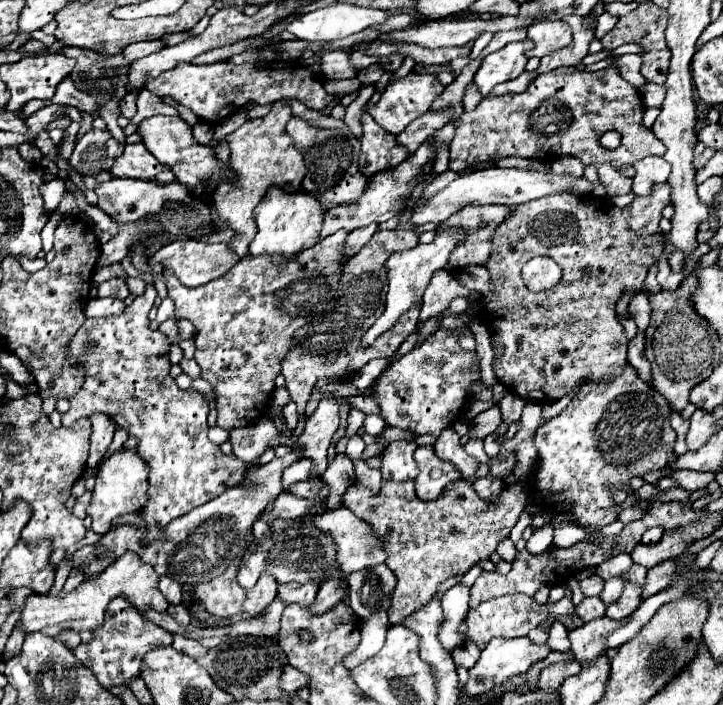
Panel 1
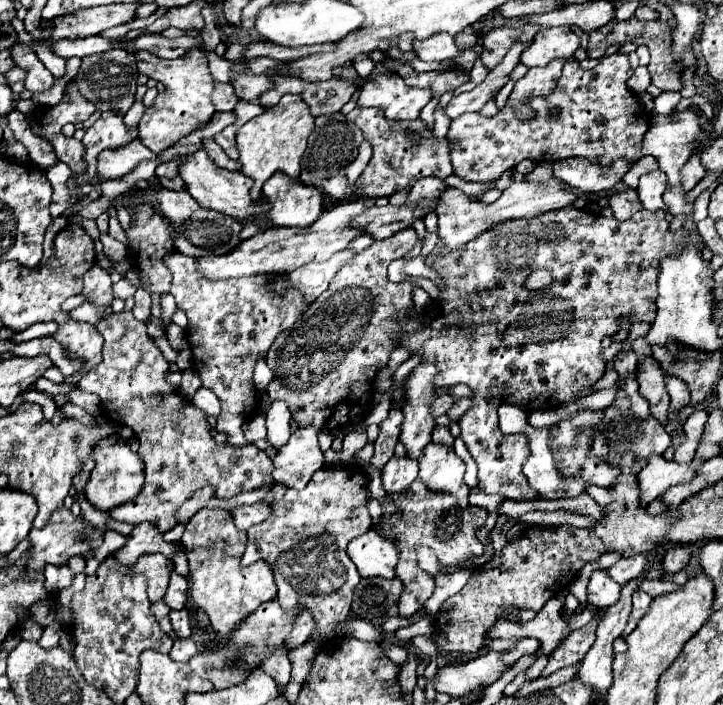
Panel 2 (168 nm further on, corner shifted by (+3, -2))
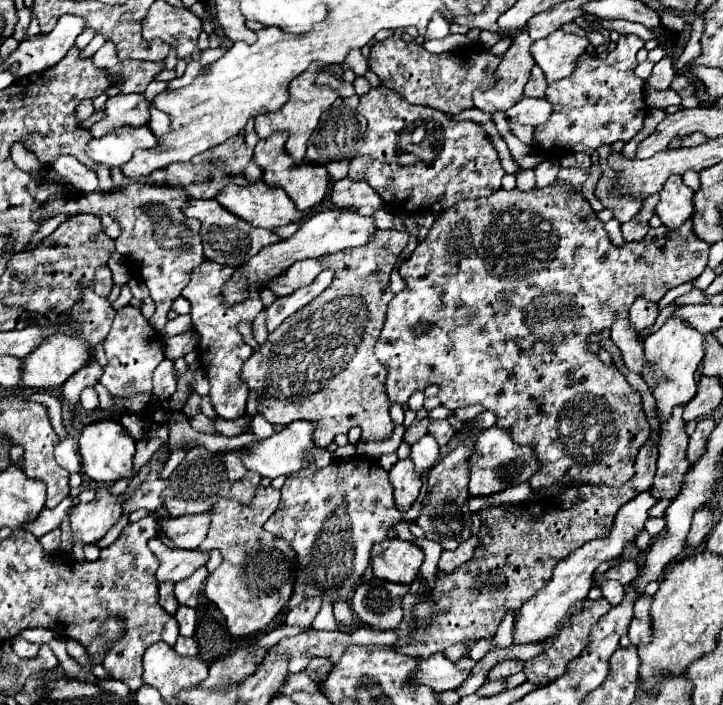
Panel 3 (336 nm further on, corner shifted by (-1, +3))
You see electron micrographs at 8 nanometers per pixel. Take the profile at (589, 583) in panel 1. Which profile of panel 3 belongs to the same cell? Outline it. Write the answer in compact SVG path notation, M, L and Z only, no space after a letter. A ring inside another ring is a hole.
M602 581L600 591L602 591L602 597L606 597L612 605L618 605L624 597L624 587L618 581Z

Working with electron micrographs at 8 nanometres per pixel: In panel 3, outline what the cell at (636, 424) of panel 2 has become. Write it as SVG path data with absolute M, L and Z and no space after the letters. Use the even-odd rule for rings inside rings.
M636 299L630 307L630 323L638 333L638 339L642 337L644 329L650 329L658 317L658 305L646 299Z

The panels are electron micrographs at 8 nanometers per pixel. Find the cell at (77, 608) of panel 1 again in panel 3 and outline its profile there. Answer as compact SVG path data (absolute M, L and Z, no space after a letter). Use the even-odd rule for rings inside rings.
M156 537L150 539L148 547L160 561L160 567L156 571L158 583L182 581L182 579L190 577L194 569L202 567L206 563L206 559L208 559L208 553L188 551L188 549L170 549Z

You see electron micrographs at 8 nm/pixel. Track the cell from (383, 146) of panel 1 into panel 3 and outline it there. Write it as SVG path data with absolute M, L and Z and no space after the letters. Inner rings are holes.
M388 87L370 89L364 97L360 97L358 113L366 117L368 127L364 135L364 147L360 149L358 157L350 161L348 177L354 181L366 181L384 201L410 201L414 209L426 207L426 211L446 211L462 199L488 197L500 189L504 169L500 165L498 153L490 139L486 139L486 135L474 127L474 121L454 121L446 113L434 111L432 107L410 105ZM414 147L426 147L426 161L404 161L404 155L408 155Z

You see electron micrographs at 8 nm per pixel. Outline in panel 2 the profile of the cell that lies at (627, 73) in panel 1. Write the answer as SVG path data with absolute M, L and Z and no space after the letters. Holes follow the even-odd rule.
M638 66L638 68L634 70L634 76L628 80L628 88L630 88L632 92L644 92L648 86L650 86L648 68L646 68L646 66Z

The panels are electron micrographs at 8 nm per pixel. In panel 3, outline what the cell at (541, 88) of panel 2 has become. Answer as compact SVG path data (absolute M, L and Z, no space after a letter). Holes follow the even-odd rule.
M522 95L514 107L506 111L508 119L518 121L520 125L540 125L550 117L552 105L546 97L528 97Z

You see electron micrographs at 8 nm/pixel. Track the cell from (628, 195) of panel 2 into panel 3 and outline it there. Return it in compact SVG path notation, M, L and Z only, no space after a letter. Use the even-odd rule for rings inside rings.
M636 215L634 219L622 223L622 233L624 233L624 241L632 241L632 239L642 239L642 235L646 235L648 231L648 221L652 215Z

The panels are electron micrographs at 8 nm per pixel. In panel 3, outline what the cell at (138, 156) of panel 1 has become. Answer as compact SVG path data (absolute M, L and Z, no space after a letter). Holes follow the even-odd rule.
M138 127L134 131L118 131L118 135L104 135L102 139L92 139L88 145L88 155L100 165L106 167L122 167L126 165L134 151L152 149L156 145L156 137L150 127Z

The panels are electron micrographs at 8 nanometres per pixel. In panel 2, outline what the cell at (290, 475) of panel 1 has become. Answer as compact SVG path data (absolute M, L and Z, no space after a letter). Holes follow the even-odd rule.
M118 312L104 318L100 324L96 324L96 330L104 338L104 360L90 368L78 382L80 390L98 394L102 400L104 414L108 422L124 424L134 430L134 436L140 443L140 458L144 460L144 486L142 492L130 504L122 504L122 508L114 508L110 516L118 522L128 524L140 524L150 522L158 526L162 532L174 528L178 522L174 518L176 510L204 484L212 484L216 488L216 498L232 498L240 492L248 492L254 488L260 488L264 484L272 484L272 460L266 452L258 450L254 444L246 444L246 448L230 448L230 446L216 446L210 426L206 422L206 414L196 408L192 402L186 402L182 394L176 394L176 388L172 388L166 382L166 370L168 362L162 356L160 348L154 344L154 340L146 332L146 324L138 322L132 312Z

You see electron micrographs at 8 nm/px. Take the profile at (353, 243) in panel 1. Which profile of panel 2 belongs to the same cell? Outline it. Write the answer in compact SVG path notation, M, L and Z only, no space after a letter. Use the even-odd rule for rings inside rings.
M340 250L336 252L330 260L320 262L320 264L306 264L294 272L288 274L290 286L294 286L302 296L312 304L330 284L334 274L352 258L352 250Z

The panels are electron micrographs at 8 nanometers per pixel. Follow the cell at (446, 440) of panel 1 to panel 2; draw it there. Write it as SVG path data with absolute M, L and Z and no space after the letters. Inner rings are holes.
M436 426L434 428L434 434L432 434L432 440L436 444L444 444L444 446L452 446L452 442L454 442L448 426Z

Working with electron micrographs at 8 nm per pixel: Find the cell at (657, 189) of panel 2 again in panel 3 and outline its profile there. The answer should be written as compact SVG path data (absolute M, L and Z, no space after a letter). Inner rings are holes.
M680 175L668 177L660 191L660 203L656 205L656 215L666 227L680 227L686 219L692 217L694 191L684 185Z

